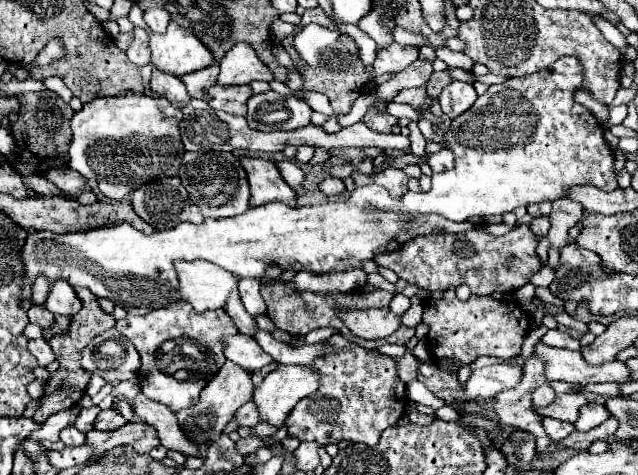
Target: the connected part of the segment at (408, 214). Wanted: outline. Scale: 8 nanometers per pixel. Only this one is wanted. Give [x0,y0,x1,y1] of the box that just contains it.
[21,56,617,314]

